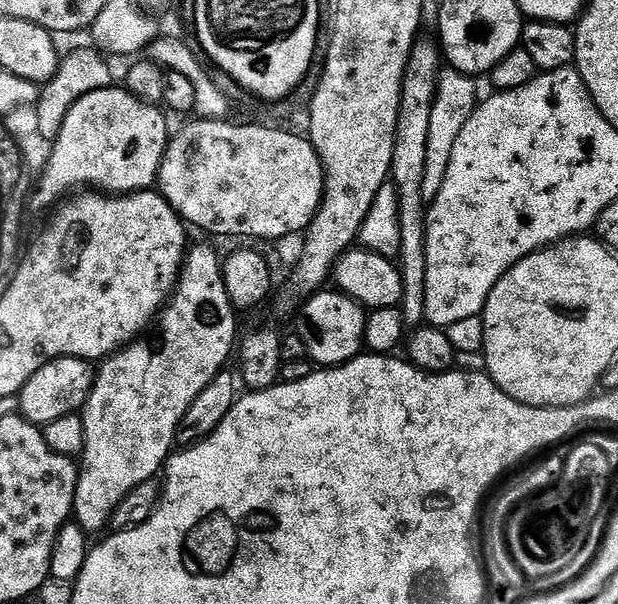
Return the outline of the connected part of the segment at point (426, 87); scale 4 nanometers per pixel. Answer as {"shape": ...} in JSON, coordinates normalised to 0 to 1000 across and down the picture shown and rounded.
{"shape":[[[686,61],[672,68],[665,91],[659,98],[657,114],[652,118],[633,288],[646,333],[647,419],[644,432],[652,469],[647,510],[652,518],[655,546],[660,548],[675,546],[688,533],[689,331],[686,328],[686,293],[689,237],[694,232],[696,195],[714,116],[715,88],[710,73],[704,66],[693,68]]]}

